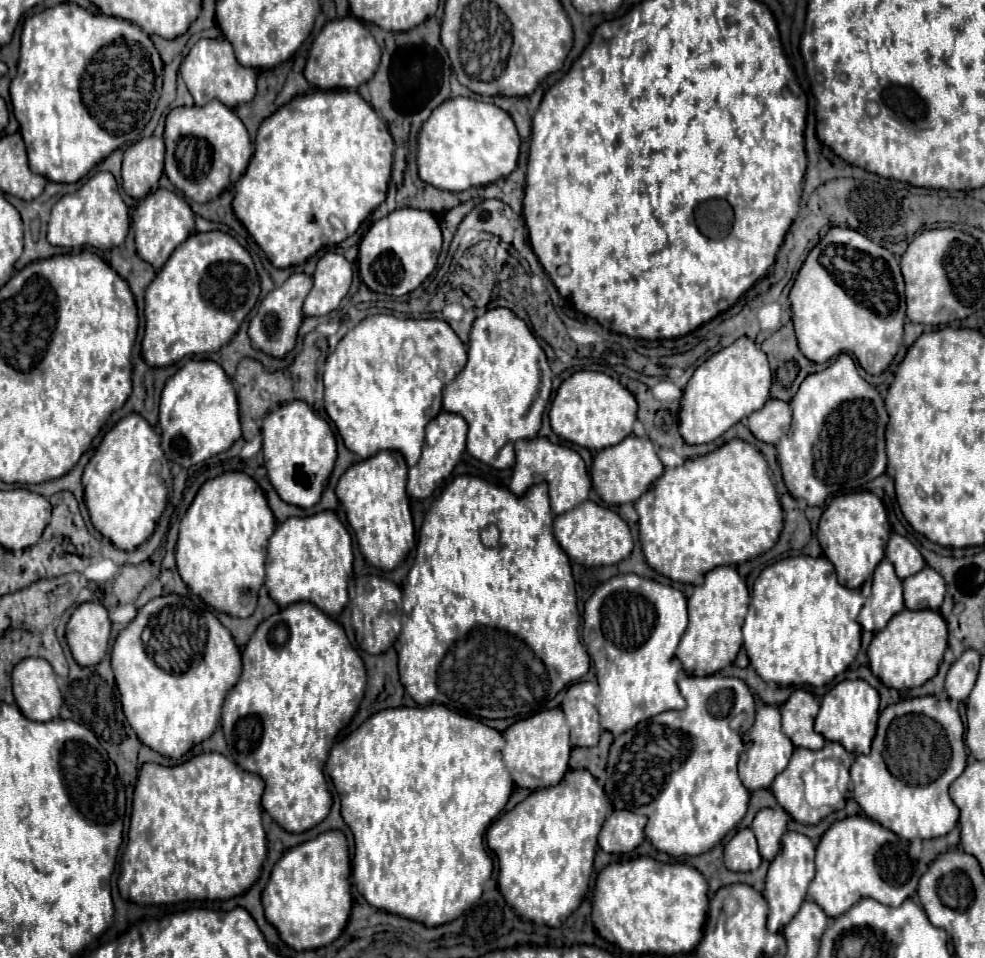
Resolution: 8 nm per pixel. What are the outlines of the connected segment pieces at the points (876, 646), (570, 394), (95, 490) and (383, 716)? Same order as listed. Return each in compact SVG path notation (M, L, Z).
M901 611L883 631L877 631L869 645L869 667L883 685L893 689L913 689L937 675L937 667L947 649L947 623L939 611Z
M577 371L561 383L551 403L549 417L553 431L561 439L589 451L601 451L609 445L617 445L617 441L623 441L633 433L637 401L619 381L611 379L609 375L597 371Z
M127 415L103 437L83 471L83 487L93 527L117 549L135 551L153 535L167 505L171 471L161 451L159 435L141 415Z
M429 705L429 707L401 707L401 709L385 709L375 715L371 715L359 729L355 729L347 739L339 741L329 755L327 761L327 773L339 793L341 799L341 815L345 823L349 825L353 837L355 837L355 857L353 857L353 879L359 893L367 899L369 905L383 909L387 913L423 923L427 927L437 927L455 921L463 911L467 911L483 893L483 881L489 879L493 871L493 863L485 851L483 837L489 825L497 819L497 815L503 811L503 807L509 801L509 795L513 791L511 775L503 769L501 761L501 747L505 745L505 739L499 731L483 725L477 719L461 717L459 713L453 713L445 709L445 705Z

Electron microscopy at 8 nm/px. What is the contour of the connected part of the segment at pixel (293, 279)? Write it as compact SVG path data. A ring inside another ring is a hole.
M293 273L281 287L275 287L259 305L257 315L251 319L249 323L249 337L251 337L251 345L253 349L283 359L289 351L295 349L297 343L297 333L303 321L303 301L309 293L309 289L313 287L313 279L305 273Z

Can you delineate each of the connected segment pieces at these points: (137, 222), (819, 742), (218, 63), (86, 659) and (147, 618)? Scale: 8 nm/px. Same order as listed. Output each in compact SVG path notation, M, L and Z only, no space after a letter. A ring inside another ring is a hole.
M157 189L155 193L141 199L133 211L133 229L135 229L135 247L137 255L153 265L159 271L169 255L195 231L195 215L185 199L167 189Z
M797 689L787 703L779 707L781 711L781 731L793 741L795 747L807 747L807 749L821 749L825 739L813 731L813 721L819 713L819 703L817 699L803 691Z
M201 39L197 41L185 61L181 63L181 77L195 99L195 105L205 105L213 99L219 99L227 107L237 107L239 103L251 101L257 91L257 71L241 67L235 59L233 47L225 39Z
M81 603L67 623L67 643L73 659L81 667L97 665L109 645L111 621L99 603Z
M171 593L151 599L119 633L111 651L111 667L123 713L139 741L163 757L181 759L193 745L209 739L219 725L223 699L241 675L241 653L231 633L211 611L197 609L187 597Z

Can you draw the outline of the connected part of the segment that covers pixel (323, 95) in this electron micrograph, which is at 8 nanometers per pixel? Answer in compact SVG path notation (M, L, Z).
M311 91L291 99L267 117L255 139L251 163L235 185L233 211L277 269L305 263L321 247L353 235L375 207L385 201L395 143L385 121L355 91Z

